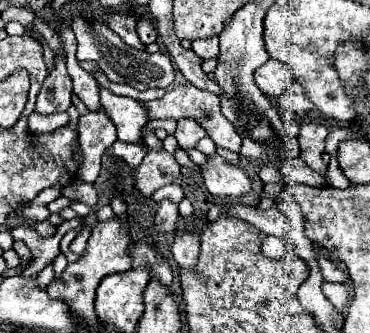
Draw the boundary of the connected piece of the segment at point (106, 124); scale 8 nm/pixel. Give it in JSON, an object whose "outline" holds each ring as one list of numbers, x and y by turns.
{"outline":[[88,112,78,120,78,142,84,152,80,178,94,182,100,174,100,158,104,150,117,140,116,127,106,112]]}

